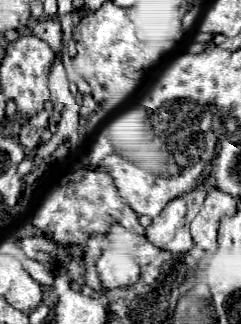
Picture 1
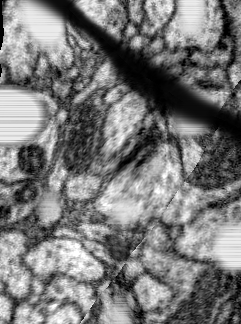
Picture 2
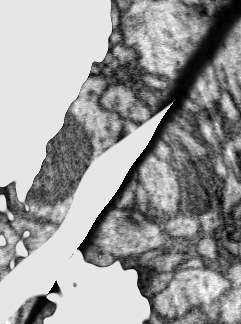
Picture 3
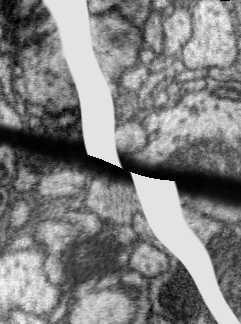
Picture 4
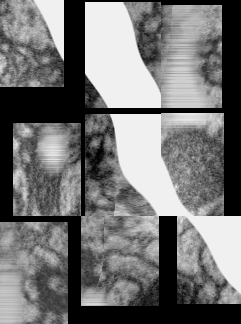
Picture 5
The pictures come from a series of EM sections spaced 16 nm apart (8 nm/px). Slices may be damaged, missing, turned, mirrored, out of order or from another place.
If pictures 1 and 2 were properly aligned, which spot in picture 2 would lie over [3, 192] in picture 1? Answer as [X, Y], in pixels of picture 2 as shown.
[42, 146]

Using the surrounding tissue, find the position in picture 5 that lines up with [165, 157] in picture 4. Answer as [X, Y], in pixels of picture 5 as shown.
[165, 135]

